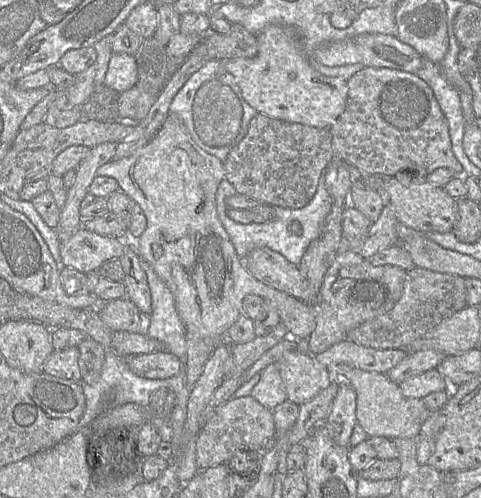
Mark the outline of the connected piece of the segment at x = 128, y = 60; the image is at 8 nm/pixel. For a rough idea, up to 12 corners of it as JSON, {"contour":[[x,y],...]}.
{"contour":[[113,53],[103,85],[122,93],[137,82],[134,56]]}

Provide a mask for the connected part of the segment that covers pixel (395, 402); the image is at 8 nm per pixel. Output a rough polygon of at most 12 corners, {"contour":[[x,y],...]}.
{"contour":[[328,368],[356,393],[368,437],[416,438],[421,422],[386,373]]}

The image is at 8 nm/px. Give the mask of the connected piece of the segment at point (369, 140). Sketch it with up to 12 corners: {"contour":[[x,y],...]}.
{"contour":[[365,67],[328,128],[363,175],[464,169],[433,90]]}

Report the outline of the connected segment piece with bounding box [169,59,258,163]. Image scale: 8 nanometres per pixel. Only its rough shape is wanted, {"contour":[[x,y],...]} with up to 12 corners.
{"contour":[[225,60],[172,100],[192,140],[222,163],[258,113]]}

